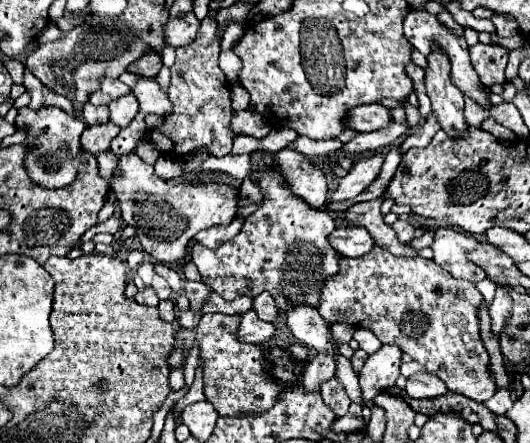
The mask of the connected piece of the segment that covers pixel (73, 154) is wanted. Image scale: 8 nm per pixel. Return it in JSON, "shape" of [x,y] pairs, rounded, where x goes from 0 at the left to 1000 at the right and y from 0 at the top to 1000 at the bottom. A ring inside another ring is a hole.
{"shape":[[[83,237],[72,251],[42,242],[30,264],[30,287],[45,282],[53,287],[57,341],[49,350],[49,386],[57,404],[91,427],[109,427],[136,413],[136,404],[143,404],[143,377],[151,372],[151,305],[158,296],[158,278],[109,242]]]}

